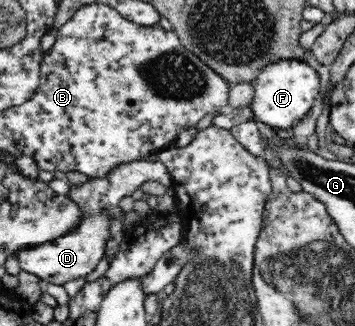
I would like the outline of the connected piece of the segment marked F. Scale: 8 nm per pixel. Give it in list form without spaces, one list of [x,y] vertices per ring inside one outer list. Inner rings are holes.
[[[304,59],[272,62],[264,66],[252,83],[255,90],[250,102],[253,118],[277,130],[295,127],[312,108],[316,96],[320,93],[320,75]]]

